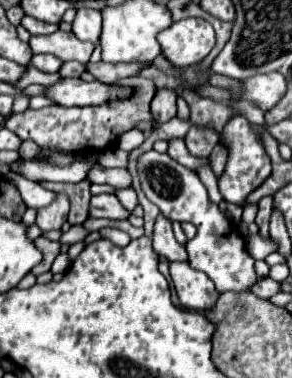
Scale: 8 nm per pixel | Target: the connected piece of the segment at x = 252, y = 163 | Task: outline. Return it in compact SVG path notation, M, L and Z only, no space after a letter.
M243 116L231 118L225 124L225 134L221 138L225 138L225 148L229 152L229 158L227 158L225 172L219 176L219 190L221 190L225 202L233 202L233 204L243 206L249 192L255 190L271 174L271 162L259 142L257 134L251 132L249 122Z

